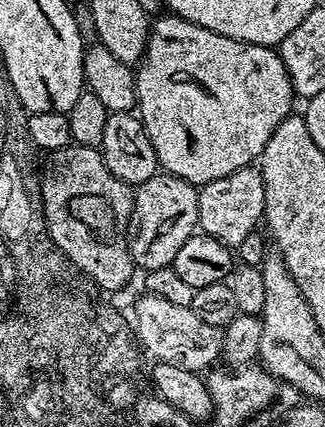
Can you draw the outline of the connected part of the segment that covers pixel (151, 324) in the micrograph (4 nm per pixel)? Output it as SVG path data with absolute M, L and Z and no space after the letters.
M144 293L142 297L135 302L133 330L138 345L146 353L148 350L155 362L177 364L177 368L203 372L220 361L224 327L205 324L205 320L201 320L201 316L197 316L197 312L193 312L190 306L172 304L169 300L161 300L161 296L156 294Z

